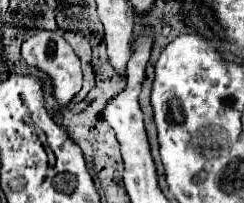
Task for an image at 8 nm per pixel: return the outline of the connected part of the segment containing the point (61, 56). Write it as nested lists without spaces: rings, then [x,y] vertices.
[[[38,30],[22,44],[22,58],[48,72],[54,86],[54,96],[60,104],[68,104],[82,88],[80,58],[72,46],[54,30]]]

